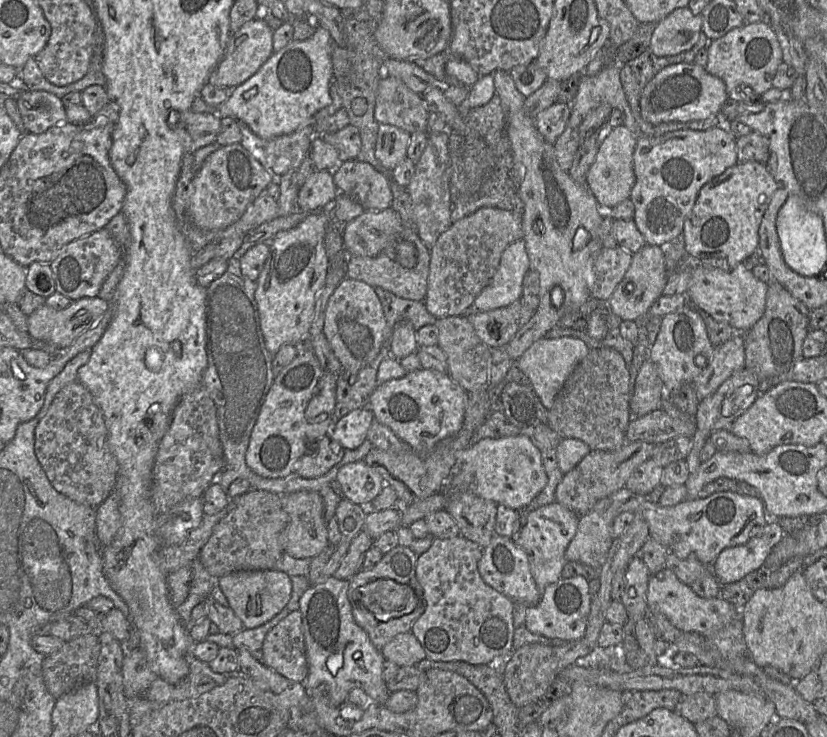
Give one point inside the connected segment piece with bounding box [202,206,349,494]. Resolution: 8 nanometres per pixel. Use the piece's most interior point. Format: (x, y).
(238, 376)

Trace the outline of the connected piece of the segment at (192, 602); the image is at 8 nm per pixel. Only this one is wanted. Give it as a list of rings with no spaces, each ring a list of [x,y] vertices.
[[[199,558],[191,564],[192,581],[189,588],[189,594],[184,602],[176,608],[181,622],[189,629],[193,624],[190,621],[191,611],[196,604],[203,601],[208,595],[211,595],[211,590],[218,584],[218,579],[211,576],[203,565],[199,562]]]

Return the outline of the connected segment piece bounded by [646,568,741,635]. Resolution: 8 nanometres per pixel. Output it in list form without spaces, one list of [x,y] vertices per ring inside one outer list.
[[[665,568],[651,575],[646,596],[649,612],[659,611],[681,632],[695,632],[702,635],[714,634],[732,620],[736,619],[741,609],[718,598],[699,597],[689,585],[681,582],[673,572]]]

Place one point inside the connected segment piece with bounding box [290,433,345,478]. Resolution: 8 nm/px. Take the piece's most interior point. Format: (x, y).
(315, 463)

